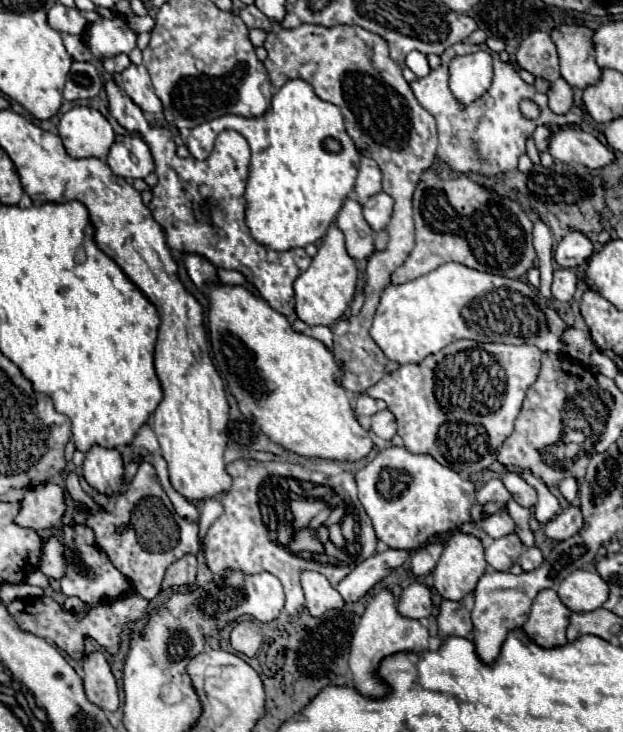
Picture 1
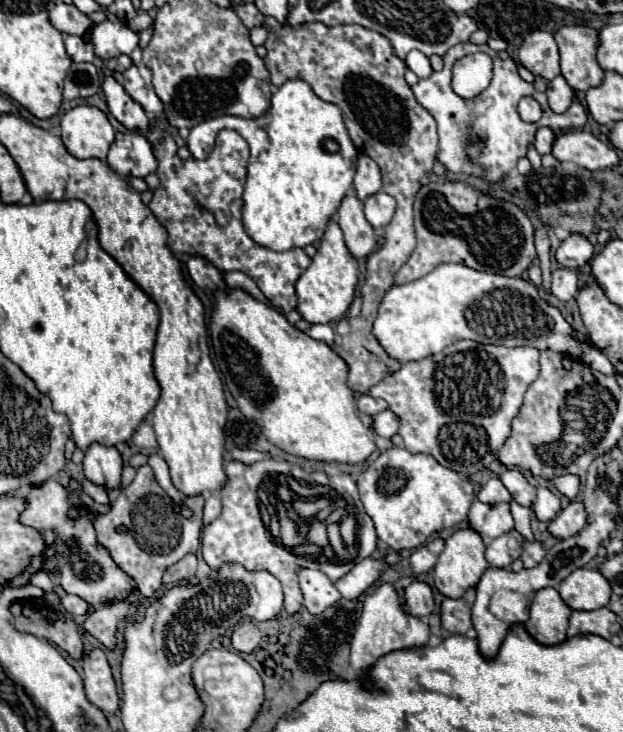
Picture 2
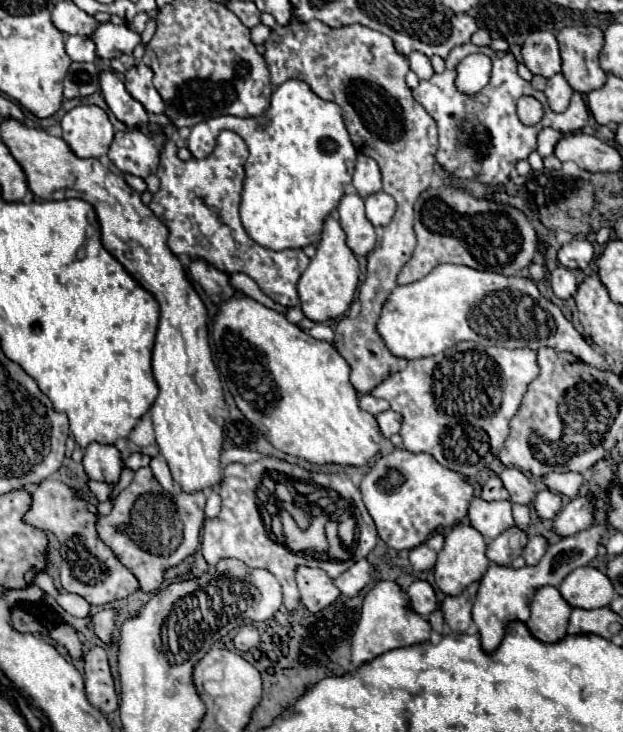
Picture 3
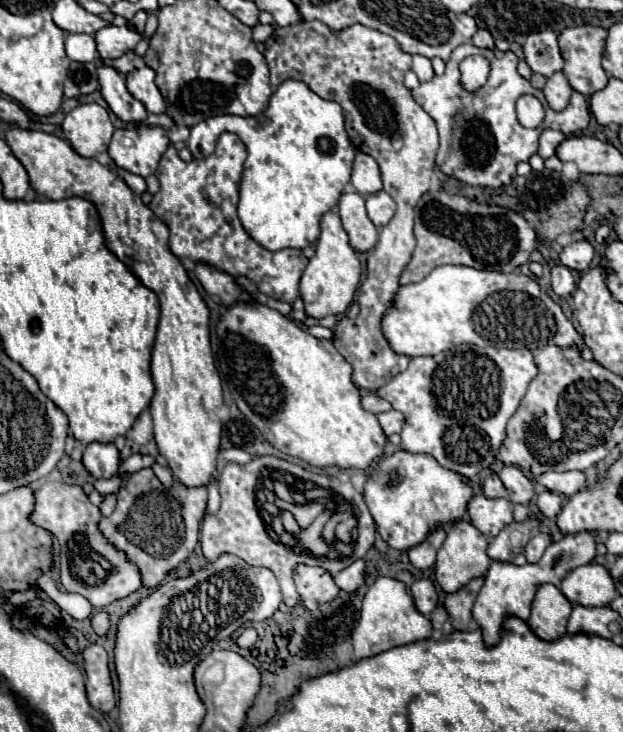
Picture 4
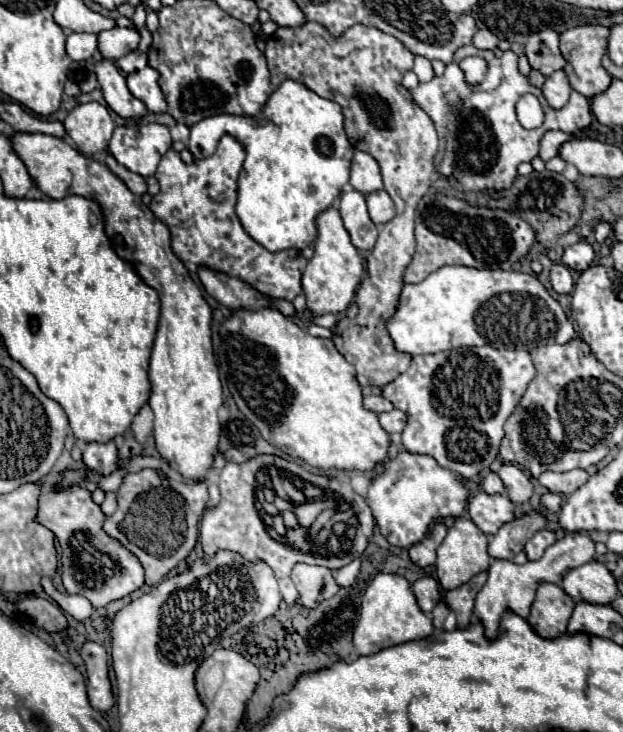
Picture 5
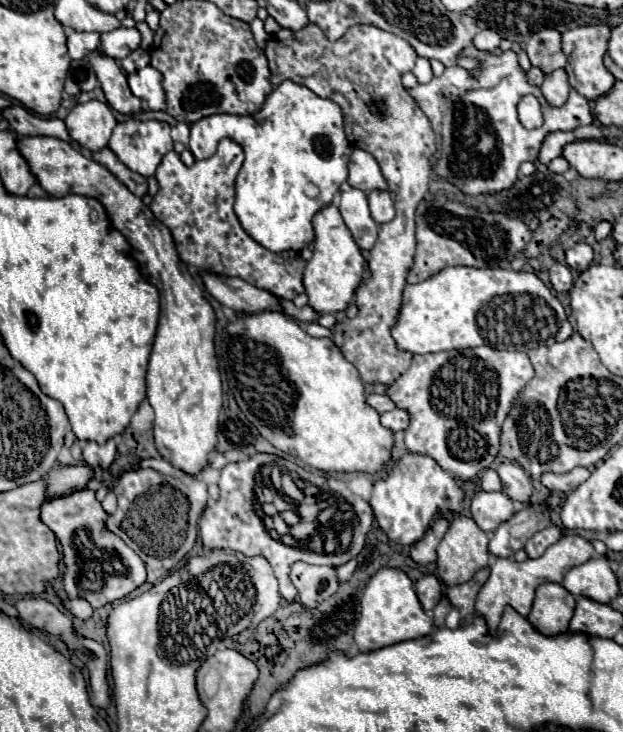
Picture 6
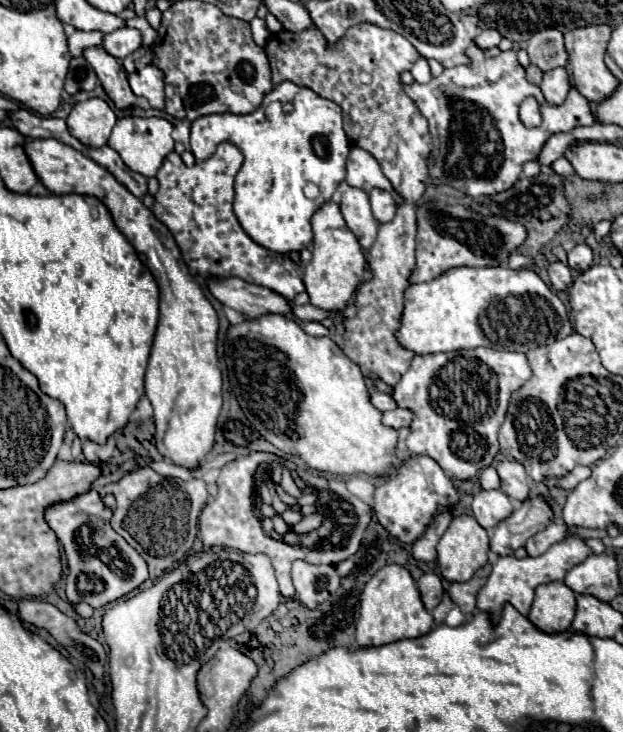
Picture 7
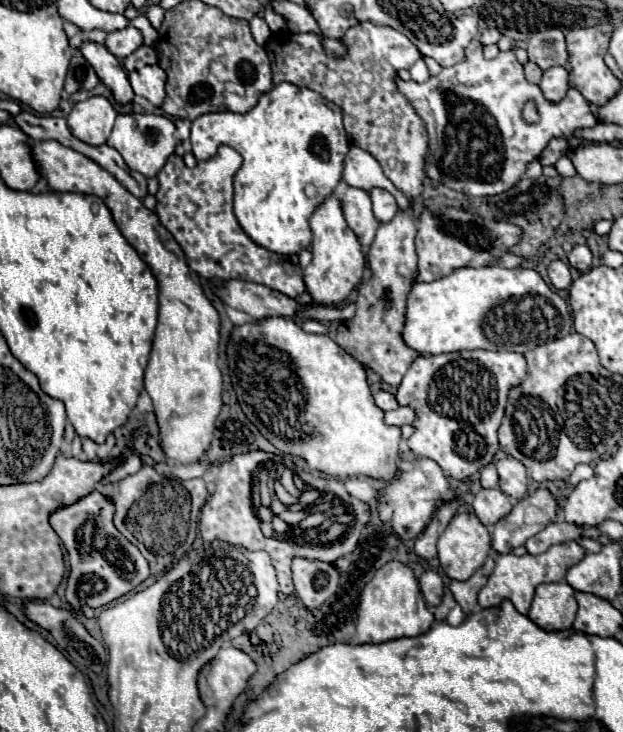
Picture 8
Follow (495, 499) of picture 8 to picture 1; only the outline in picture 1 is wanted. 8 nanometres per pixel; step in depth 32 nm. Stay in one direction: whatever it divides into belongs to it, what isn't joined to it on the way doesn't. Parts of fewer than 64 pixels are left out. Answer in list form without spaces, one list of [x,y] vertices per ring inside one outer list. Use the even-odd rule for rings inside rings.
[[[476,504],[472,508],[472,520],[476,526],[480,526],[490,538],[502,538],[502,536],[508,536],[516,530],[516,524],[512,522],[512,518],[508,516],[508,510],[502,508],[500,512],[492,514],[492,516],[486,516],[482,514],[482,508],[480,504]]]

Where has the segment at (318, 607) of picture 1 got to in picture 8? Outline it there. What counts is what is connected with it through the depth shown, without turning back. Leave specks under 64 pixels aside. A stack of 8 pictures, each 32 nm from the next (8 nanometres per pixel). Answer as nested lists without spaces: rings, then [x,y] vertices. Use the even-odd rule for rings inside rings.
[[[304,558],[292,560],[292,580],[296,596],[306,608],[318,608],[338,590],[340,574],[332,564],[312,562]]]

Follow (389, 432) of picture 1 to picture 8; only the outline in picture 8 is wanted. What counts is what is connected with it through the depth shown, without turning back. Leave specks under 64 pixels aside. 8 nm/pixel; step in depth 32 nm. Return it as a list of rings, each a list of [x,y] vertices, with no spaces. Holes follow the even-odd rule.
[[[396,408],[392,412],[384,414],[384,422],[390,426],[404,426],[404,424],[412,424],[414,422],[414,410],[412,408]]]

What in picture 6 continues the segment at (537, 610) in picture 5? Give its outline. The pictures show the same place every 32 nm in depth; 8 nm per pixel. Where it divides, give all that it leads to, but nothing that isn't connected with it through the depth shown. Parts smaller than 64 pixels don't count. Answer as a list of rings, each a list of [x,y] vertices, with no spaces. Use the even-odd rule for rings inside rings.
[[[540,584],[528,622],[544,636],[558,636],[568,630],[574,606],[574,596],[560,584]]]

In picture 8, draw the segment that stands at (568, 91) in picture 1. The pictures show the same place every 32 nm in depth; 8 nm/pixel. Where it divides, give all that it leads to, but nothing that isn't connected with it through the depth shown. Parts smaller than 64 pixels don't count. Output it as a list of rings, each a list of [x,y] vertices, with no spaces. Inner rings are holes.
[[[556,66],[556,68],[550,68],[544,72],[542,82],[540,82],[540,90],[544,92],[548,102],[560,102],[566,96],[568,88],[570,88],[570,84],[568,84],[566,68]]]

